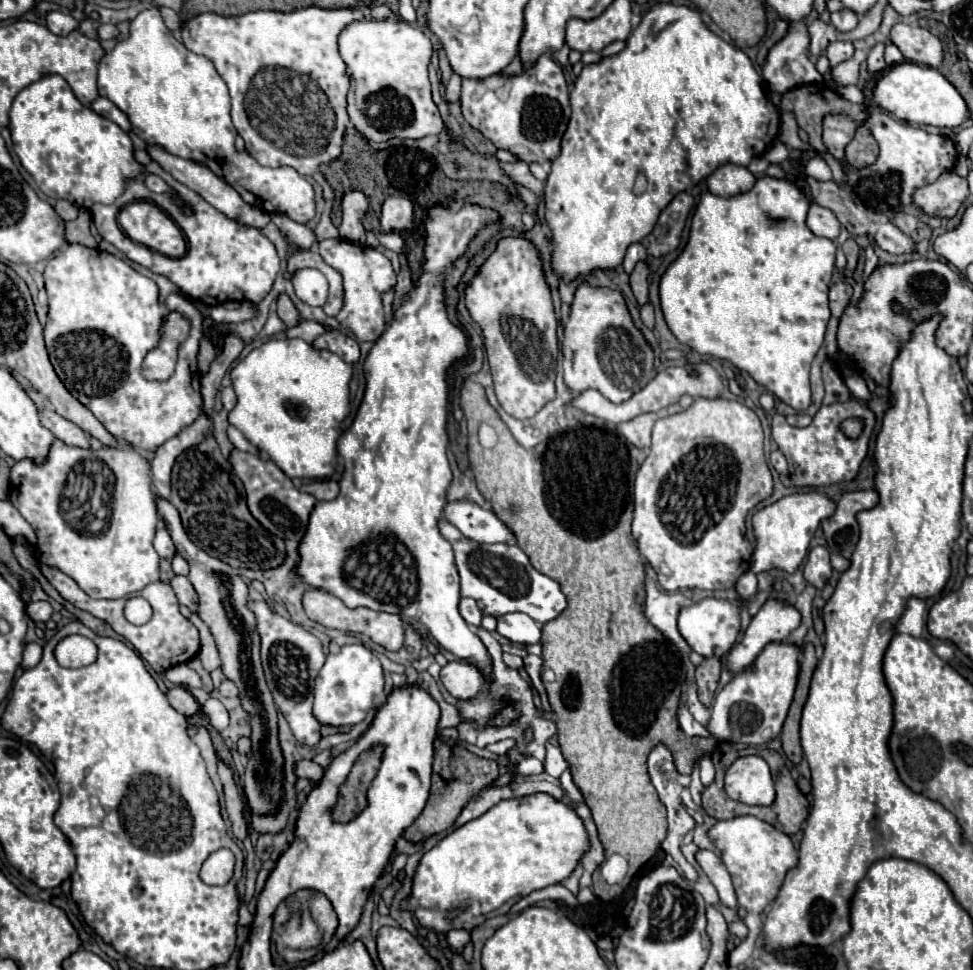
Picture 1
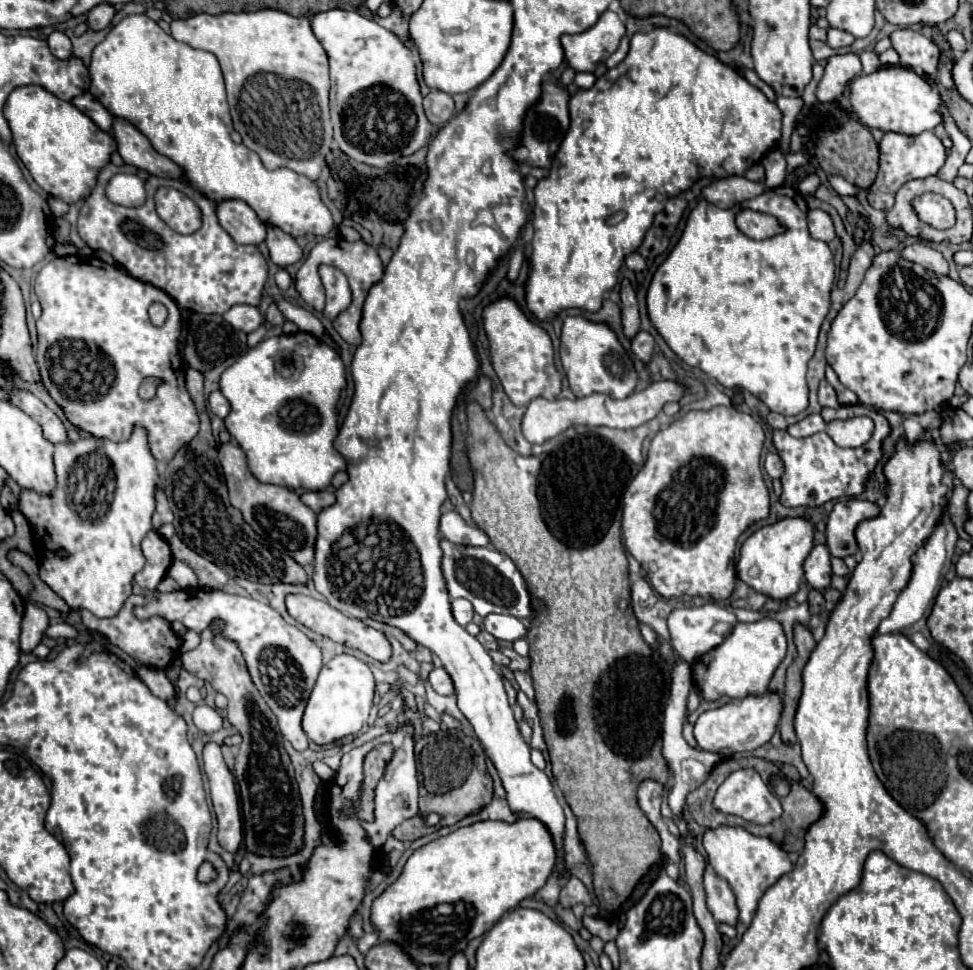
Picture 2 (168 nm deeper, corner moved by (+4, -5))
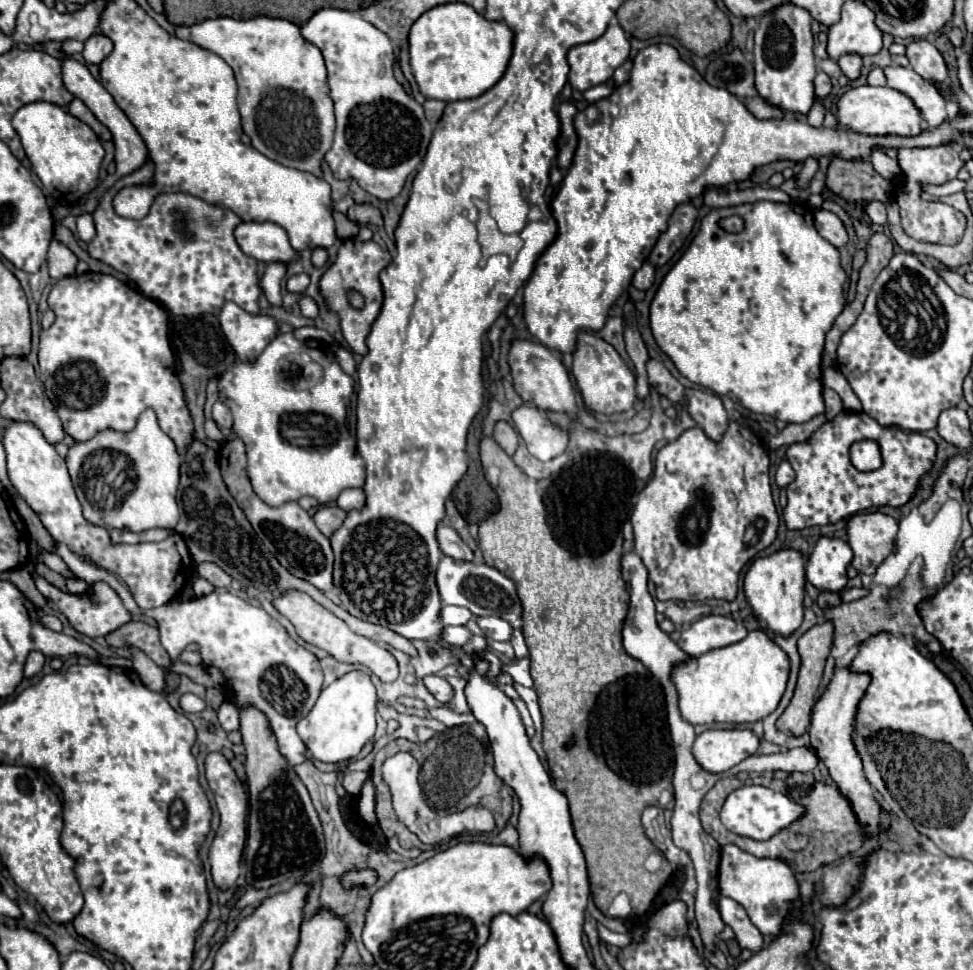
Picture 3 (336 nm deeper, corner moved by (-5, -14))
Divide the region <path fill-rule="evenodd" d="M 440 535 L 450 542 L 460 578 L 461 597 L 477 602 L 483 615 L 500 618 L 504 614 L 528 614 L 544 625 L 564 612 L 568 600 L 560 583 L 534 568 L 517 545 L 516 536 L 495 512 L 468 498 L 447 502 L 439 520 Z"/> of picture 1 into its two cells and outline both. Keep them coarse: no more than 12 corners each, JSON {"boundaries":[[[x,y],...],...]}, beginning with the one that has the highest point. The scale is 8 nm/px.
{"boundaries":[[[468,498],[443,518],[467,540],[517,545],[495,512]],[[443,517],[461,597],[483,615],[564,612],[560,583],[518,545],[467,540]]]}

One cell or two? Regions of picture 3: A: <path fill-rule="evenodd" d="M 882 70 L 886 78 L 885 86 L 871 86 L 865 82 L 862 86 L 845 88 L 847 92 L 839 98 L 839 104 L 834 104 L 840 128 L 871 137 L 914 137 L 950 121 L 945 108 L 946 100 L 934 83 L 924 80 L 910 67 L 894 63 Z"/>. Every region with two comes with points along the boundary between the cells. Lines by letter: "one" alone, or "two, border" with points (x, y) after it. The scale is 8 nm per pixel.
A: two, border (885, 85), (904, 92), (914, 102), (928, 128)

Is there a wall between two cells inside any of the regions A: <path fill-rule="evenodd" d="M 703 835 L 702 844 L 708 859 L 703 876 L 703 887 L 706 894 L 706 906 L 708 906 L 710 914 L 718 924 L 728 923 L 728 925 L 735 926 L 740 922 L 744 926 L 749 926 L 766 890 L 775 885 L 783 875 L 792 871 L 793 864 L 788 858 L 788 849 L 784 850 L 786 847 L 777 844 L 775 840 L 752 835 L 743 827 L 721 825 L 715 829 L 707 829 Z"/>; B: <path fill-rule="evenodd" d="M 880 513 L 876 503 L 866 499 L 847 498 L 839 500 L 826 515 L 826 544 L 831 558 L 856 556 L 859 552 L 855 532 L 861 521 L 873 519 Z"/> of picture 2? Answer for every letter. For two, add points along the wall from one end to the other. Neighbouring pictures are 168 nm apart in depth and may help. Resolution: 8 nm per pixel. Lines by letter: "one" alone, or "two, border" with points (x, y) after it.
A: two, border (708, 863), (727, 883), (733, 893), (739, 921)
B: one

